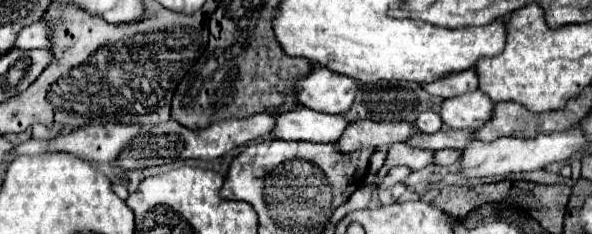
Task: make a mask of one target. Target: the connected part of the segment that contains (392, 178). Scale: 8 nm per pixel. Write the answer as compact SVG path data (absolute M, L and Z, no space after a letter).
M393 167L393 169L387 173L387 177L379 183L379 187L391 187L391 185L403 183L409 175L411 175L411 169L407 169L407 167Z

